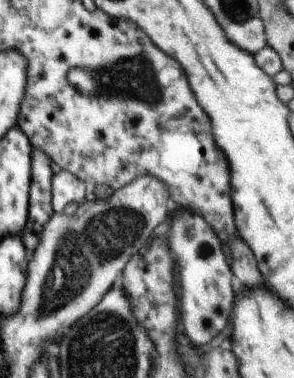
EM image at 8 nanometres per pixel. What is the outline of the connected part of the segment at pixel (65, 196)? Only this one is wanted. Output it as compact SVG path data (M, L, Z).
M66 171L53 176L51 189L53 192L53 209L58 214L62 214L69 203L82 205L86 201L86 194L88 193L84 181Z

